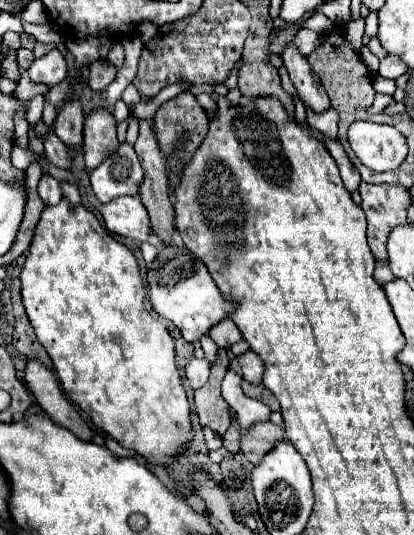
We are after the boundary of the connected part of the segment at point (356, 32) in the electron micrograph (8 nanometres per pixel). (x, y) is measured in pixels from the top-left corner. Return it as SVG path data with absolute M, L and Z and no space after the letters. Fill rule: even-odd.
M360 16L358 20L350 20L344 24L344 36L348 36L348 40L352 40L352 44L356 44L356 48L362 48L362 36L364 36L364 18Z

